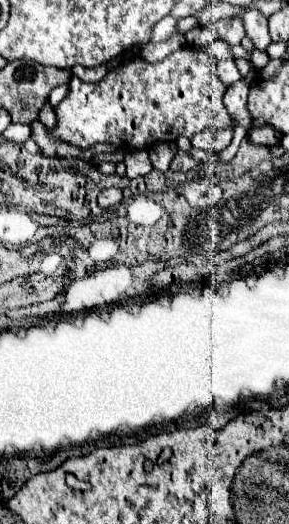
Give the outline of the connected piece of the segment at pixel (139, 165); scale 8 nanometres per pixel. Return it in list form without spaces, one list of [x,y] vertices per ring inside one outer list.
[[[131,149],[125,153],[123,160],[126,166],[126,176],[129,178],[137,178],[146,176],[152,169],[152,163],[146,150]]]

